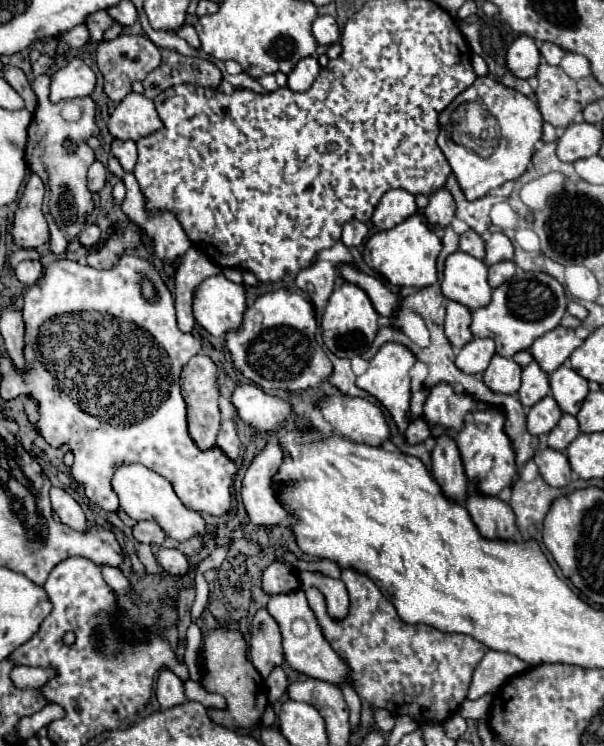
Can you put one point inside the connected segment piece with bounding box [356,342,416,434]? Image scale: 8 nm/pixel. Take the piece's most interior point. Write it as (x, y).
(388, 377)

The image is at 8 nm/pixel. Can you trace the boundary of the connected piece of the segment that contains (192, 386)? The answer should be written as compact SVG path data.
M204 354L194 356L184 366L180 384L182 384L182 396L188 406L188 434L200 450L210 450L216 444L216 434L218 434L218 428L222 422L220 410L218 410L220 392L218 392L218 384L216 384L216 364Z

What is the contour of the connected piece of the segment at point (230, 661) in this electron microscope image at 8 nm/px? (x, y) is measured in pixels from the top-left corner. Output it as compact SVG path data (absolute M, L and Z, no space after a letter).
M218 624L214 630L208 632L204 638L204 652L202 656L202 666L200 666L200 684L208 692L222 694L226 700L224 710L208 708L208 716L226 728L250 728L254 726L260 718L262 712L268 704L266 698L266 682L258 674L258 670L252 666L252 662L246 658L246 640L240 630L230 630L224 624Z

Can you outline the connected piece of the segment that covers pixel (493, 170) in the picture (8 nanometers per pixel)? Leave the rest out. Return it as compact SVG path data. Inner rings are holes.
M490 76L484 78L476 78L476 82L466 88L464 92L458 94L458 98L450 104L448 110L444 110L442 114L452 114L452 110L462 104L462 102L472 102L472 100L482 100L484 106L488 108L488 112L492 112L500 124L500 144L498 148L488 156L488 158L480 158L476 152L470 152L470 148L464 148L462 144L452 142L450 138L446 138L444 128L438 134L438 146L444 152L466 200L478 200L482 196L486 196L488 190L502 186L508 180L516 180L524 174L528 162L532 160L532 154L536 150L536 142L542 138L542 116L540 110L536 106L536 102L532 102L530 98L522 96L520 92L514 92L512 88L506 88L504 84L492 80Z

